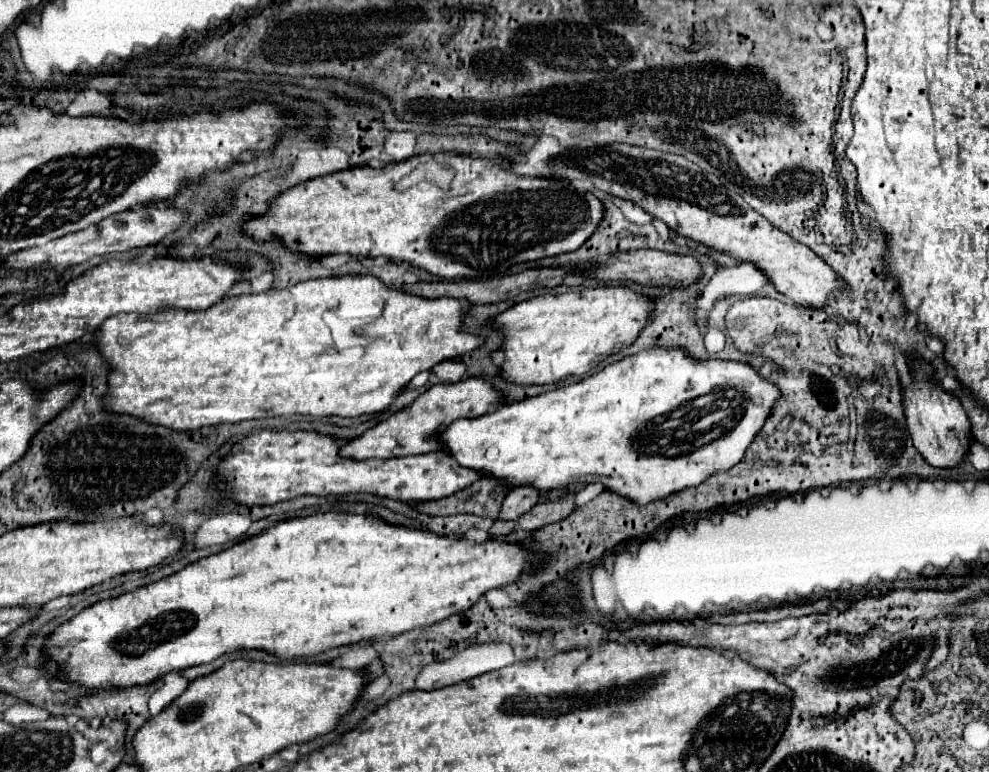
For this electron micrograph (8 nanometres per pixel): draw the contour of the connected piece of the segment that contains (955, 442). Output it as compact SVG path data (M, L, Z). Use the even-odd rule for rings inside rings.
M916 361L914 367L916 367L914 381L910 387L902 391L908 431L912 435L914 447L922 453L928 465L940 469L954 469L966 459L966 453L970 451L972 431L970 431L968 415L954 395L942 391L938 385L928 381L932 373L932 367L928 363Z

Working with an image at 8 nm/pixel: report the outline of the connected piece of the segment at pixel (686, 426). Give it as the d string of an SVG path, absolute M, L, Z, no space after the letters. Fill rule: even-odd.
M648 349L648 351L640 351L636 355L624 357L618 363L606 365L604 369L596 371L594 375L554 389L554 391L546 391L540 393L536 397L528 397L510 405L500 405L496 411L474 417L474 419L456 419L452 425L444 427L442 433L438 435L438 443L442 445L442 451L446 451L458 465L466 467L466 469L474 469L478 473L482 473L484 477L492 477L498 481L498 485L506 485L508 489L520 487L520 485L530 485L536 487L538 491L552 491L558 487L568 487L572 483L596 483L600 481L604 485L606 491L612 491L616 495L622 495L638 505L646 505L650 501L662 499L670 493L682 491L686 487L696 487L702 481L708 479L708 475L716 473L716 471L726 471L732 465L736 465L748 445L752 443L754 435L762 429L766 415L770 415L770 407L774 405L774 399L780 395L778 387L774 387L766 377L762 377L758 371L754 371L750 365L746 363L738 363L738 361L720 361L720 359L712 359L712 361L696 361L692 357L688 357L688 353L684 349Z

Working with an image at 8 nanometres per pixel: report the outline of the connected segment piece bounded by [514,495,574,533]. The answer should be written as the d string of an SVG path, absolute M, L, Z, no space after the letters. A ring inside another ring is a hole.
M568 495L566 499L560 501L546 501L546 503L538 503L532 507L532 511L528 511L526 515L522 515L516 521L514 531L536 531L544 525L556 523L558 519L564 519L564 515L570 515L570 511L574 511L574 495Z

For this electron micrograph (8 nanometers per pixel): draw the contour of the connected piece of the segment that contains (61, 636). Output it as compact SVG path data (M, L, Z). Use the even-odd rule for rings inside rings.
M318 513L310 517L298 517L278 523L276 527L264 529L260 535L248 537L216 555L198 559L196 563L186 565L182 571L176 571L170 577L164 577L156 583L144 585L140 589L134 589L130 593L122 593L114 599L98 601L78 615L74 615L70 621L64 621L58 629L46 637L42 645L42 653L46 653L48 661L58 663L58 677L64 677L70 683L78 683L86 689L122 689L122 687L134 687L134 685L148 685L168 673L184 671L188 667L206 665L226 653L232 653L236 649L258 649L268 651L270 655L276 655L280 659L300 659L300 657L314 657L322 651L328 651L332 647L342 647L358 641L368 641L372 637L378 639L390 639L400 633L412 631L416 627L428 627L434 625L454 613L460 613L474 605L488 589L496 589L500 585L512 583L518 577L518 567L522 567L522 551L514 547L514 541L498 541L488 539L484 543L474 541L462 541L460 537L450 541L450 537L434 535L426 529L408 529L408 527L394 527L388 525L376 517L364 517L364 515L348 515L348 513Z

